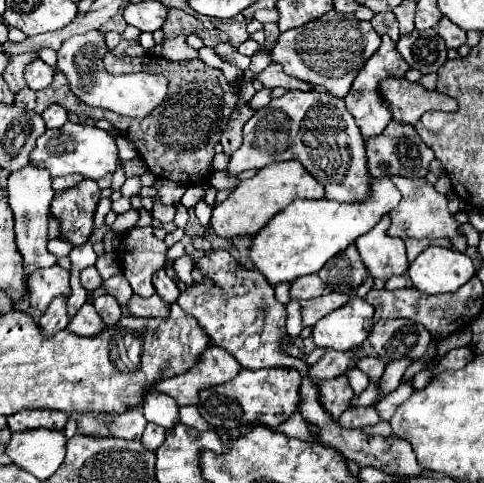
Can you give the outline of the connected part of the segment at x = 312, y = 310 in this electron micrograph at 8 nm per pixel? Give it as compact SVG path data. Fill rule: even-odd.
M325 293L317 299L307 299L305 303L301 303L301 315L303 315L303 325L313 327L321 317L325 317L327 313L331 313L333 309L339 309L341 305L349 303L351 295L347 293Z

